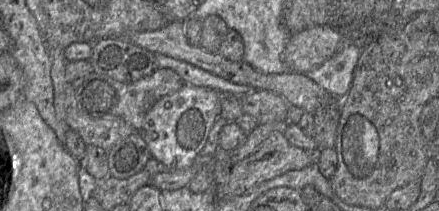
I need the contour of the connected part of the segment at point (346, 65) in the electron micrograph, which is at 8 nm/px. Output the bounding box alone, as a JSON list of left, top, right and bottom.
[305,41,364,101]

